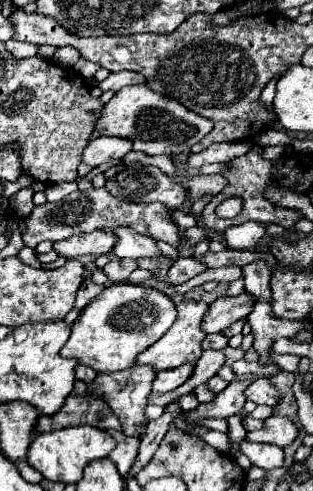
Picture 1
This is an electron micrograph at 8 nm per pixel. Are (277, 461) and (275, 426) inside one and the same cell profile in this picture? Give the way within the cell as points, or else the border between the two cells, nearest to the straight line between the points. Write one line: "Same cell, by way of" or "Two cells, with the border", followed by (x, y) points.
Two cells, with the border (245, 439), (250, 442), (271, 444), (283, 448)

